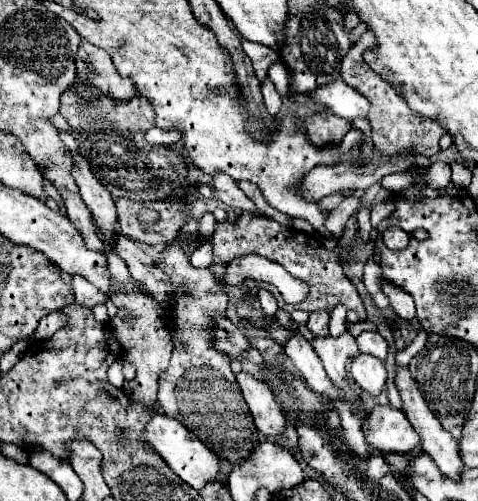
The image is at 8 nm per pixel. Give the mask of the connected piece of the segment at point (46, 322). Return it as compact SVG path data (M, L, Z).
M60 309L58 311L52 311L48 317L40 319L40 325L38 325L34 337L36 339L50 339L64 323L66 323L66 315L60 313Z

